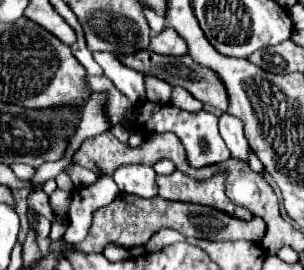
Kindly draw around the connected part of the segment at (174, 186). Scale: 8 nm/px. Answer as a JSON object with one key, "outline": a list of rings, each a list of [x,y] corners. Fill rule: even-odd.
{"outline":[[[175,170],[169,176],[157,176],[157,186],[159,186],[159,196],[165,200],[213,206],[231,216],[249,220],[249,216],[253,216],[253,214],[249,210],[233,204],[227,198],[225,180],[227,180],[225,172],[217,172],[207,180],[197,180],[197,178],[183,174],[181,170]]]}

